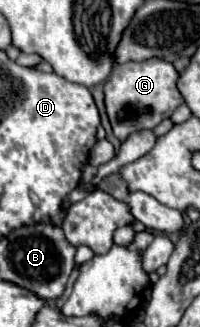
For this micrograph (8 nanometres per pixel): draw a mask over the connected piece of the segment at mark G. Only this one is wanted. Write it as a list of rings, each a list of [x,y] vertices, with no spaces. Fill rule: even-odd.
[[[152,57],[146,61],[132,61],[132,63],[122,63],[114,67],[114,73],[110,75],[110,79],[104,83],[104,95],[106,95],[106,111],[108,111],[108,119],[112,125],[114,135],[124,141],[128,135],[136,133],[136,131],[144,131],[144,129],[154,129],[156,125],[160,125],[164,119],[168,119],[174,109],[178,105],[184,103],[184,97],[180,95],[176,81],[178,81],[178,71],[174,69],[172,63]],[[128,109],[128,113],[124,117],[122,111]]]

